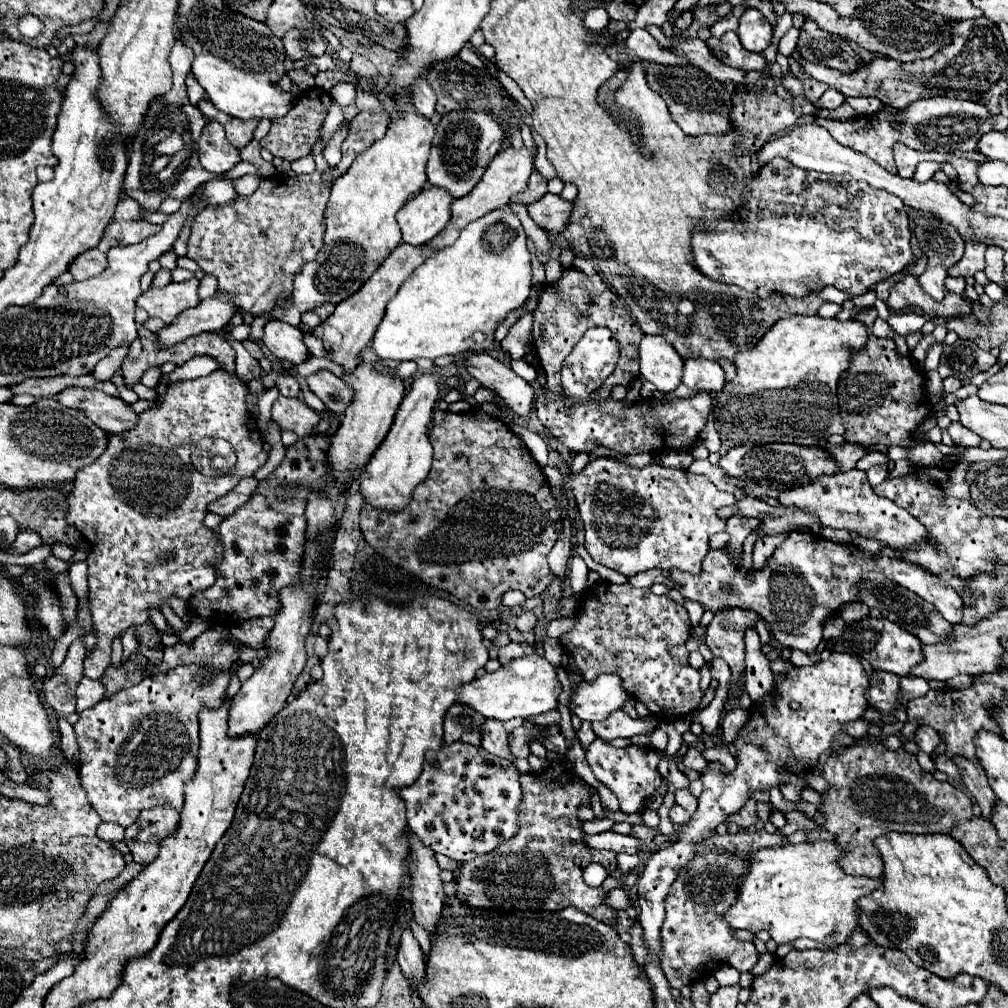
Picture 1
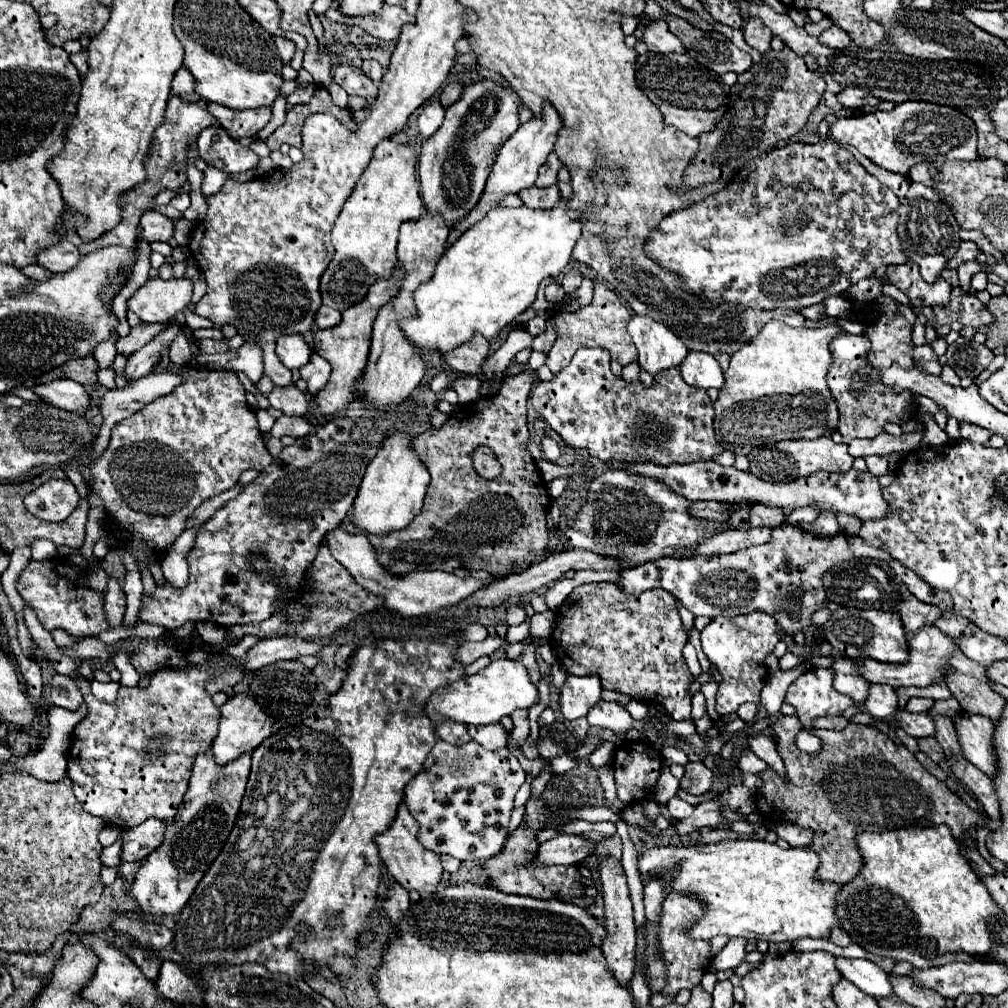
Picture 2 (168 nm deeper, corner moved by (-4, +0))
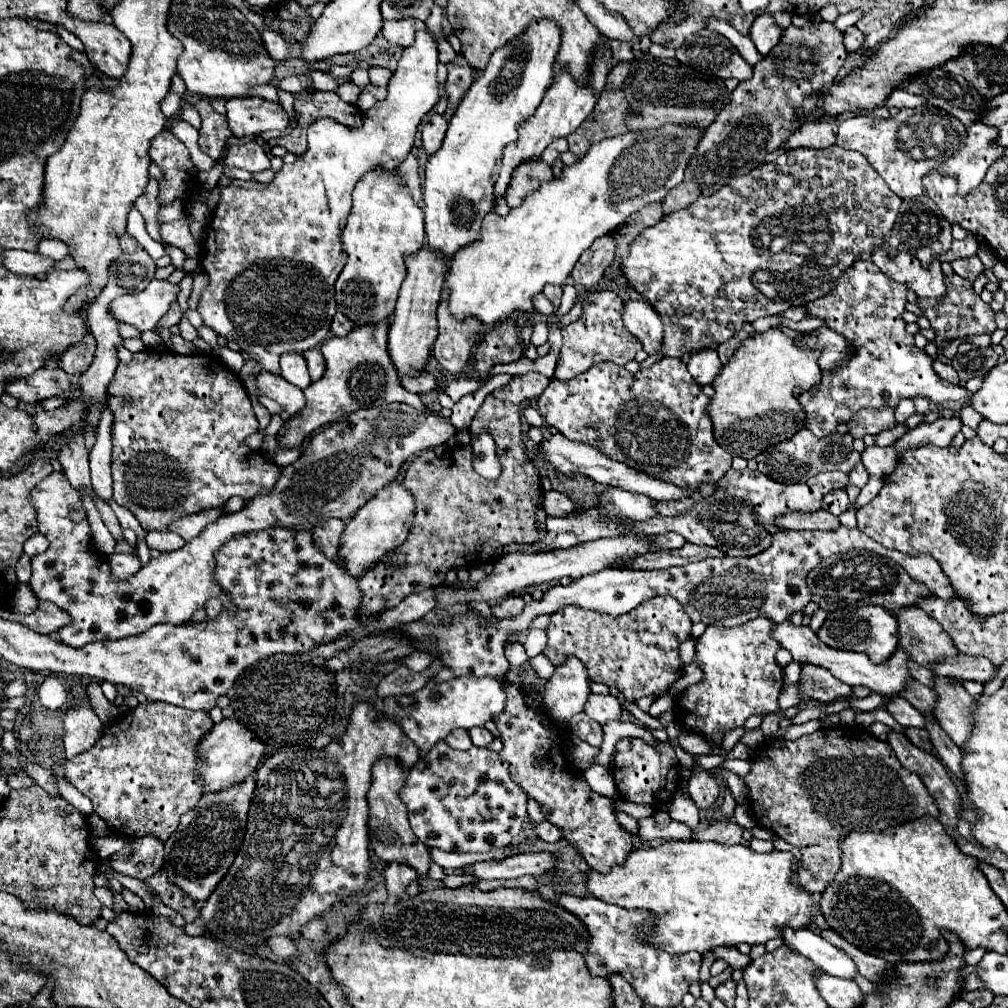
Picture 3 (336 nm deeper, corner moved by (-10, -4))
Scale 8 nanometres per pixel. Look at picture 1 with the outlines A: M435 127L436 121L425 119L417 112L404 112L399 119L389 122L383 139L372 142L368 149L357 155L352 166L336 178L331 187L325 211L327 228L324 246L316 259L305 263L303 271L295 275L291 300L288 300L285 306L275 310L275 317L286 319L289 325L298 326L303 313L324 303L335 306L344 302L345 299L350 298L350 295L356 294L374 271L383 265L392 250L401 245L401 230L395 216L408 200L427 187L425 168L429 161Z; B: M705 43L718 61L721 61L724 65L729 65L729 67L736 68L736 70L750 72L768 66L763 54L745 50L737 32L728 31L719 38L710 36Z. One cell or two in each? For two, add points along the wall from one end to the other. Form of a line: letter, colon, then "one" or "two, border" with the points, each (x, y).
A: one
B: one

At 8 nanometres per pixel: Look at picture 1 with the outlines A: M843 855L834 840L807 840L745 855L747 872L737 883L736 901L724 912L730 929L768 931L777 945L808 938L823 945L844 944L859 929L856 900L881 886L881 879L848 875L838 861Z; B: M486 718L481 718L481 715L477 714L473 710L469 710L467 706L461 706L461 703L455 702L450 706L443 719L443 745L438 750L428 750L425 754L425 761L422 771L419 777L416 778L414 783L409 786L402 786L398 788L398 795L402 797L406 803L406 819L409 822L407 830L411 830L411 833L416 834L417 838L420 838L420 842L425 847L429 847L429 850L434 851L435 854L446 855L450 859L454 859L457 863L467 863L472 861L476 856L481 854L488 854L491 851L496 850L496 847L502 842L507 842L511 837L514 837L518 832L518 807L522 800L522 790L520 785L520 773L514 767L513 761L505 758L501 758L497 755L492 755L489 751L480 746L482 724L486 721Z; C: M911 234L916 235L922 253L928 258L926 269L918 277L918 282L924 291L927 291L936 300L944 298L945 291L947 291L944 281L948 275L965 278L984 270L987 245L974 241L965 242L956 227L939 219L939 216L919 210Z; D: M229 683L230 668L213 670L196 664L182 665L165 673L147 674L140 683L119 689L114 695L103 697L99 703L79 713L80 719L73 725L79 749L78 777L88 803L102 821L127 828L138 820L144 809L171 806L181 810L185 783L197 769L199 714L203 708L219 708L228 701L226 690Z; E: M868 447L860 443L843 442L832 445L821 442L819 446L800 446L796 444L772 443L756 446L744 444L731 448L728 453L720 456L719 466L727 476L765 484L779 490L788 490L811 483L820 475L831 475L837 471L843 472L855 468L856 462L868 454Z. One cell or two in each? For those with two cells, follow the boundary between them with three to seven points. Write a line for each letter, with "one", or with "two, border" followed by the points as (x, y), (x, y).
A: one
B: two, border (443, 744), (450, 744), (460, 740), (479, 746)
C: two, border (965, 242), (961, 257), (947, 270), (948, 274)
D: one
E: two, border (820, 446), (823, 446), (839, 465), (838, 470)

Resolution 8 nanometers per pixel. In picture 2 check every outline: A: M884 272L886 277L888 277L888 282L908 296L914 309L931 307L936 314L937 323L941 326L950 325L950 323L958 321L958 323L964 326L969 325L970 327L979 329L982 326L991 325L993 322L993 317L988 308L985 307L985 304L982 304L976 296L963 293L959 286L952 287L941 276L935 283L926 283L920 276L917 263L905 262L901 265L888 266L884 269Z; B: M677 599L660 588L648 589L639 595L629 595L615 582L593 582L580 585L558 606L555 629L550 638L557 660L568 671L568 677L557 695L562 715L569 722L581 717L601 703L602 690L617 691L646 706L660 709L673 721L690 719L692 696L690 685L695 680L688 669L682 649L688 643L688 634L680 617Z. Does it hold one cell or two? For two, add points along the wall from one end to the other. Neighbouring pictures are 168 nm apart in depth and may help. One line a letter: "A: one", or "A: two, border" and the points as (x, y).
A: two, border (953, 287), (950, 292), (949, 301), (946, 304), (934, 304), (931, 307)
B: two, border (569, 674), (595, 674), (600, 679), (603, 688)

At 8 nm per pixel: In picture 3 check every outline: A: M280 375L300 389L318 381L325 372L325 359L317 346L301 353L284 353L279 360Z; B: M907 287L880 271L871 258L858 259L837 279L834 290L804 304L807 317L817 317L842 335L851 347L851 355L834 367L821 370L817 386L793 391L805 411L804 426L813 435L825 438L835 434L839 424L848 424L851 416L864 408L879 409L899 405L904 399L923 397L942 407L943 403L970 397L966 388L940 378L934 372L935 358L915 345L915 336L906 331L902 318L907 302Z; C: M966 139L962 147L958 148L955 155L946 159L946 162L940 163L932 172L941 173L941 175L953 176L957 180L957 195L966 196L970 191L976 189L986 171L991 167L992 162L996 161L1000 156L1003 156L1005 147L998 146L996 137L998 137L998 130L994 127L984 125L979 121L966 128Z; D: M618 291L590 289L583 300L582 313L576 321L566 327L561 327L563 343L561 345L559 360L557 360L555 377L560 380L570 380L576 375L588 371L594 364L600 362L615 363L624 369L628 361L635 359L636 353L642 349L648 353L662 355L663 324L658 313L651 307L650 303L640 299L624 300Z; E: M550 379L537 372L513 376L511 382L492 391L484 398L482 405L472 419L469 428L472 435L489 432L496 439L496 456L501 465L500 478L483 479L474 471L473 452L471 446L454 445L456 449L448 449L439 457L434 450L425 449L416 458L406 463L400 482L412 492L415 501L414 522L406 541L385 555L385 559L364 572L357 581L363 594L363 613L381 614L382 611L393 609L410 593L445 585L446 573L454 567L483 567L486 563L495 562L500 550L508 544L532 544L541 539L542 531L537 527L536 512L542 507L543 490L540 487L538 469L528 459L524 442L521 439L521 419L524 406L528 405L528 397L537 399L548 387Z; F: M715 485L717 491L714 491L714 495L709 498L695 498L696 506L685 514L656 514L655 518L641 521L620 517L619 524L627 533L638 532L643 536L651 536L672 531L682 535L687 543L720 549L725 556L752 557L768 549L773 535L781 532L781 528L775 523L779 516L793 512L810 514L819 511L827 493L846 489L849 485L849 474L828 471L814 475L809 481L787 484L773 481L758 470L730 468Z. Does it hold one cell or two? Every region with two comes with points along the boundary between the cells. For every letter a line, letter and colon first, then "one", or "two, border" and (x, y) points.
A: two, border (301, 354), (307, 368), (312, 381)
B: one
C: one
D: two, border (624, 300), (621, 312), (623, 325), (638, 339), (643, 348)
E: one
F: one

